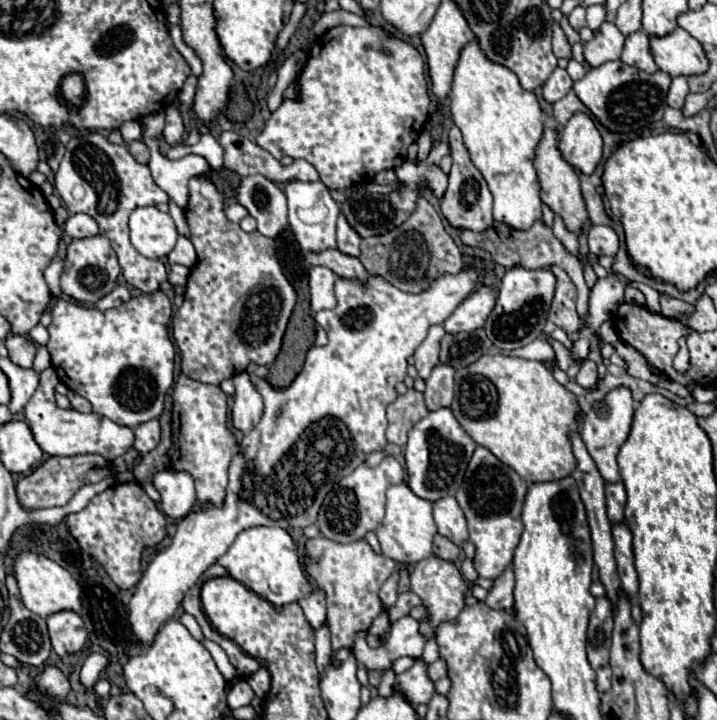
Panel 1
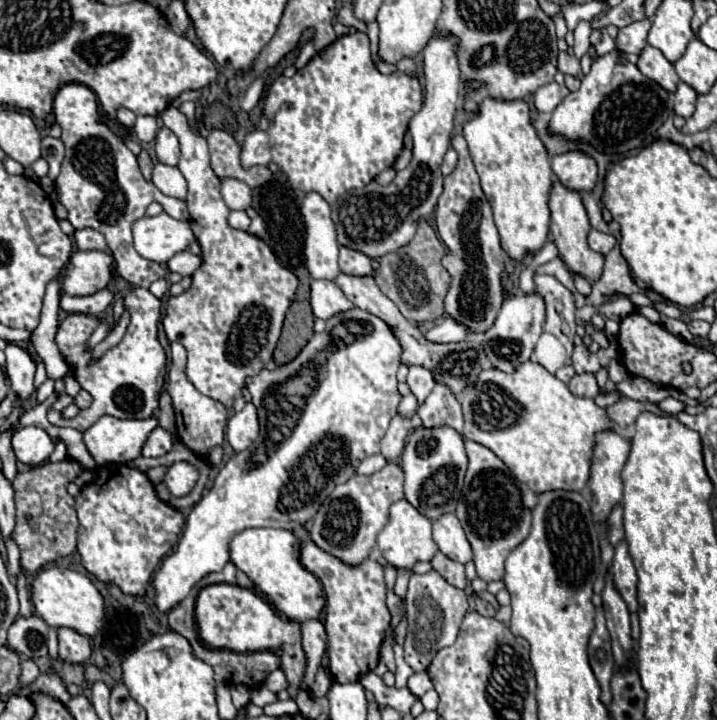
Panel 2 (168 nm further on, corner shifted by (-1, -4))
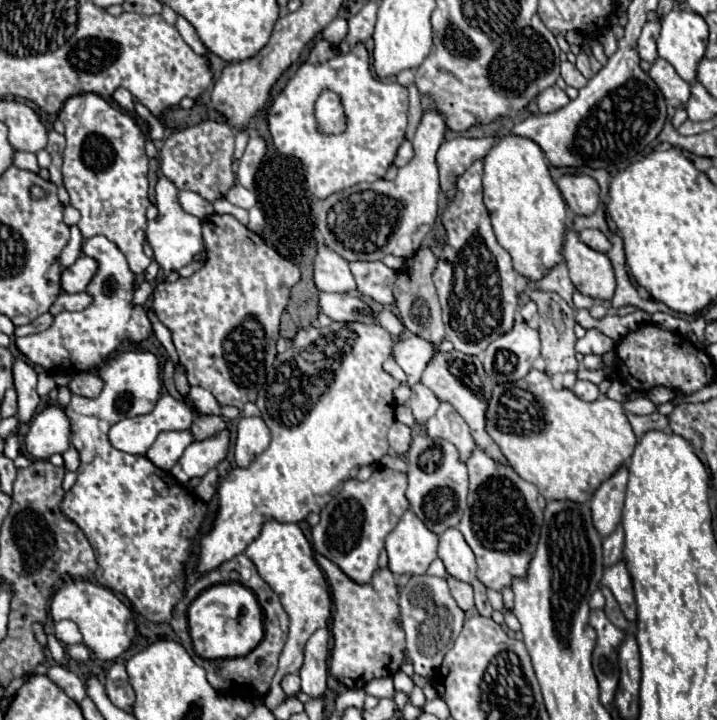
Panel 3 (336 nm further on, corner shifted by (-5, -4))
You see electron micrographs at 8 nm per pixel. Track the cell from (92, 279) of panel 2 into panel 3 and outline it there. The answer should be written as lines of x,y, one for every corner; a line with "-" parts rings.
80,255
72,267
62,271
62,289
66,293
84,291
86,285
90,283
90,279
94,277
96,269
98,269
98,263
92,257

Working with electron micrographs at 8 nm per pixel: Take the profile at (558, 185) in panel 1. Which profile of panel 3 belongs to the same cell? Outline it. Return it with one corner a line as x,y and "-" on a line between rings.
568,227
564,243
564,261
570,271
570,279
582,295
592,299
610,301
616,289
616,279
608,255
598,253
578,239
578,233

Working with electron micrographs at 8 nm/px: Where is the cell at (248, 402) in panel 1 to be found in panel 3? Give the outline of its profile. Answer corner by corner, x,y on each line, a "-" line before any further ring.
242,417
238,423
238,437
234,457
238,467
248,467
270,445
270,431
260,417

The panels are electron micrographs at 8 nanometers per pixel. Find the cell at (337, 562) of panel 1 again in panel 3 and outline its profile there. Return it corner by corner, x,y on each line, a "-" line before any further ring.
316,553
316,561
328,579
334,601
334,649
330,673
350,689
362,689
372,679
394,675
406,661
404,631
398,623
398,587
394,575
388,569
380,569
374,573
370,583
358,585
348,579
330,559

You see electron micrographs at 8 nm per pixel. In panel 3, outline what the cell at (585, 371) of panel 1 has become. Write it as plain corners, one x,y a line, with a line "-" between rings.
576,381
576,385
574,385
572,391
574,391
576,397
580,397
584,401
596,401
598,395
600,395
598,387
594,383
590,383
590,381

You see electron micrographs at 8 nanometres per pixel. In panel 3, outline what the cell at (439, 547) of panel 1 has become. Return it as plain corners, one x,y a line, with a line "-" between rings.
446,577
448,579
448,585
450,585
450,593
452,597
456,599
458,607
462,611
470,611
474,607
474,599
472,599
472,587
468,583
462,583
462,581
456,581
452,577

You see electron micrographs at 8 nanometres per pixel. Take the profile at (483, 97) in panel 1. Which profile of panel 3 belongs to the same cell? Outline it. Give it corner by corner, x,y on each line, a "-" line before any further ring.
504,135
484,157
484,203
498,243
510,253
514,269
530,281
540,281
562,261
566,235
566,203
550,177
542,149
524,137

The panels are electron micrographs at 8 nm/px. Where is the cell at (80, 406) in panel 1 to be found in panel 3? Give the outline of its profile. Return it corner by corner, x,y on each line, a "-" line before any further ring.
78,373
72,377
70,381
70,391
76,395
84,395
84,397
98,397
102,391
102,379
98,379
96,373

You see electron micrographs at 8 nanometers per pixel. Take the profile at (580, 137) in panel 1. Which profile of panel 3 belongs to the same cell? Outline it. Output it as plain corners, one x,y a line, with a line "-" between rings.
564,175
556,181
566,205
574,215
592,215
598,207
598,183
588,175

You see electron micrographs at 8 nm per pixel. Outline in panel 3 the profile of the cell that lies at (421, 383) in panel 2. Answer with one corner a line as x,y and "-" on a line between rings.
418,383
418,385
412,387
412,397
408,399
408,407
412,409
414,419
416,419
422,427
426,427
426,419
430,419
430,417
436,413
438,405
440,405
438,397
436,397
426,385

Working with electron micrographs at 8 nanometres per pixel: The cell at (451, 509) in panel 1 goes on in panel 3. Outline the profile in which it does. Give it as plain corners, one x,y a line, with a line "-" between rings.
448,529
440,535
438,557
442,559
446,573
462,583
476,579
476,559
458,529

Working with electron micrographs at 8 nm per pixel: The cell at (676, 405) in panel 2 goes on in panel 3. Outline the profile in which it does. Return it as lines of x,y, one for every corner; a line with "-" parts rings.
636,397
636,399
630,399
624,403
624,411
632,413
632,415
650,415
656,411
656,405
646,397

